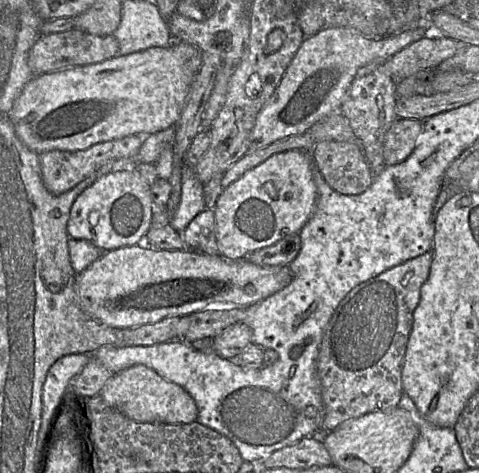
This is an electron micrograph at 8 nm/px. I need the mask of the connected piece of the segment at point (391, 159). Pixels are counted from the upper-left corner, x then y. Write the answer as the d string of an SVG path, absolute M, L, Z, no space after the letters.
M396 119L384 136L383 157L387 166L404 161L414 150L423 129L423 121Z

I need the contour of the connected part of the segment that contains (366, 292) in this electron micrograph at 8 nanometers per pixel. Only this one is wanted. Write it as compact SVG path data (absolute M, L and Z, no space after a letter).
M431 249L383 271L355 286L334 310L316 362L324 405L322 433L362 415L398 407L404 393L402 367L414 310L432 260Z

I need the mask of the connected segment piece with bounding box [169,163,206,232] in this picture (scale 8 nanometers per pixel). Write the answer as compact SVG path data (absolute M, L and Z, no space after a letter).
M182 165L182 192L179 206L169 219L169 224L176 230L183 232L191 220L206 208L203 187L197 178L194 167Z

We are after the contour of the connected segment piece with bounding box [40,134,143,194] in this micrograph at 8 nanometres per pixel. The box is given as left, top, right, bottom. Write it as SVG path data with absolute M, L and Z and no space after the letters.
M132 134L120 139L102 141L82 150L52 150L40 154L42 180L53 194L64 193L87 178L93 171L119 158L134 157L143 141L143 135Z

